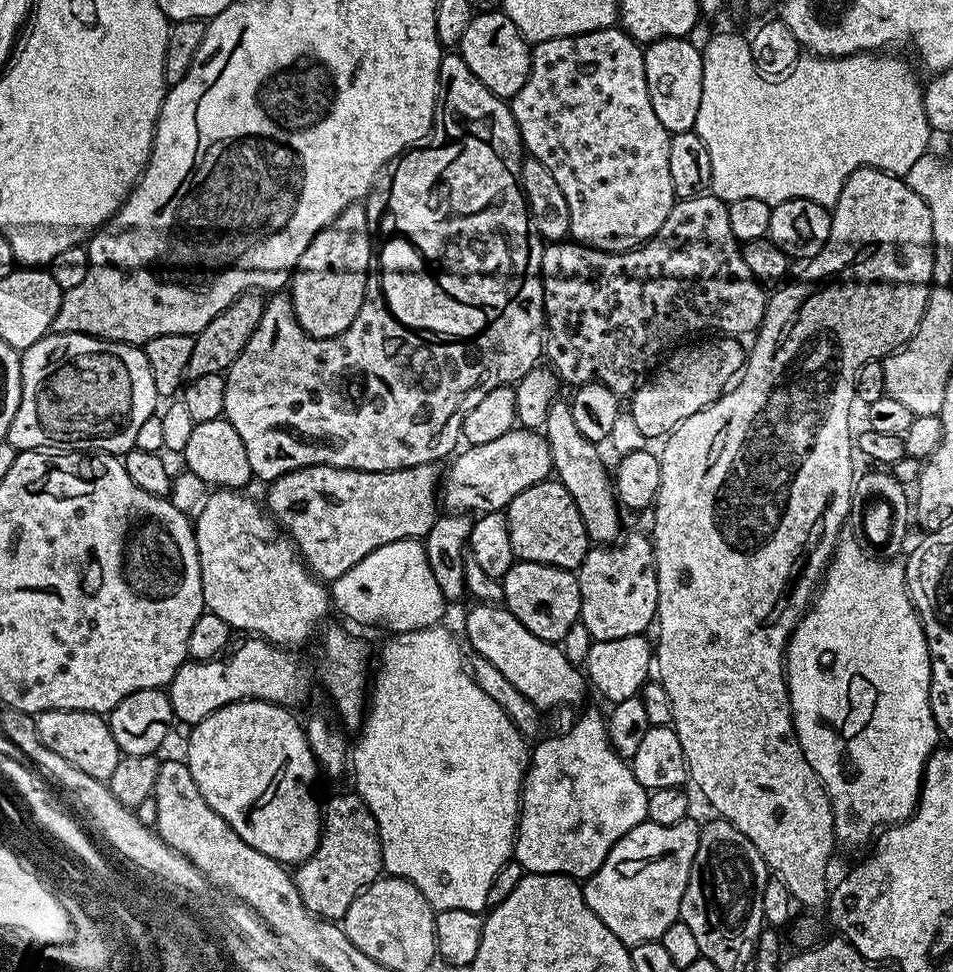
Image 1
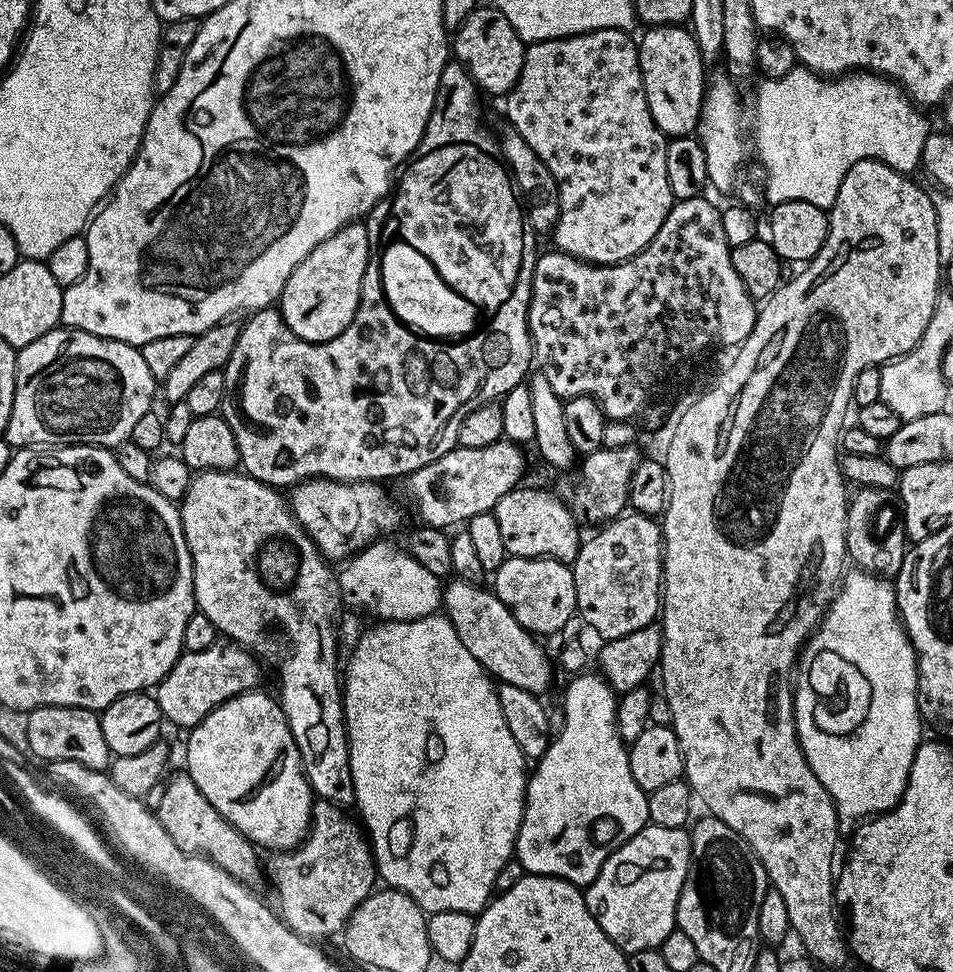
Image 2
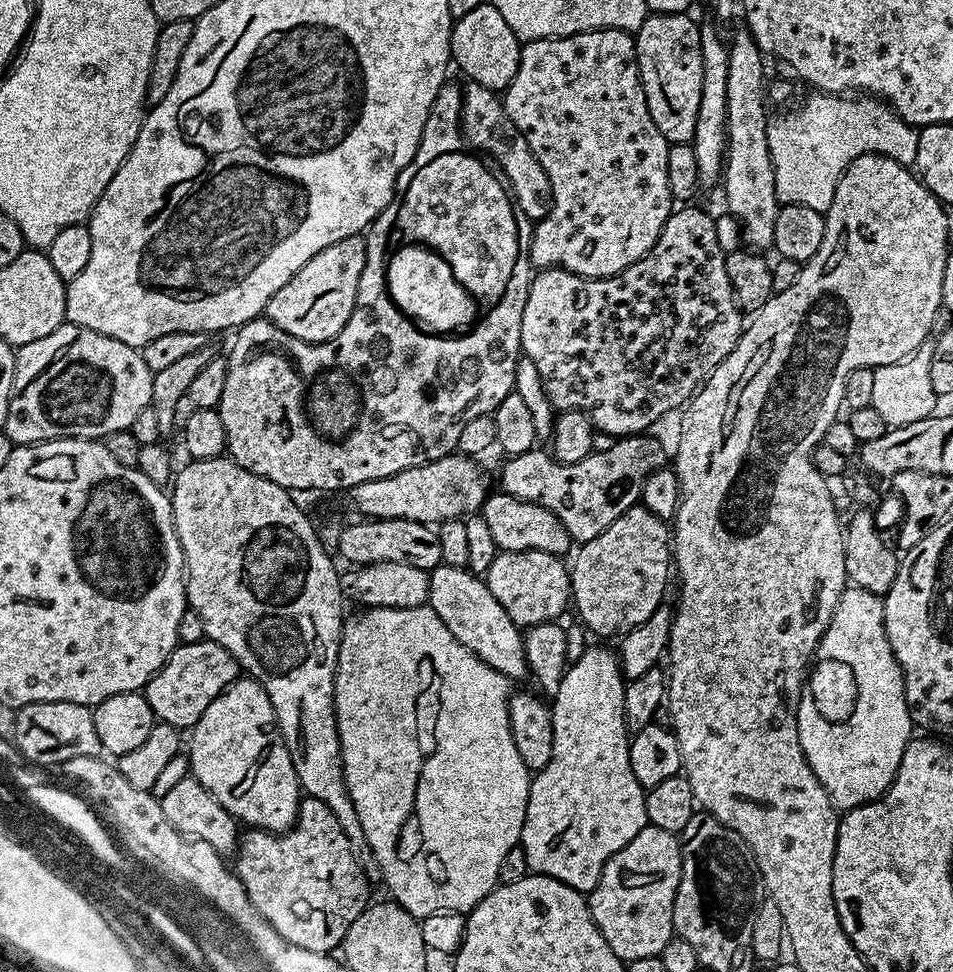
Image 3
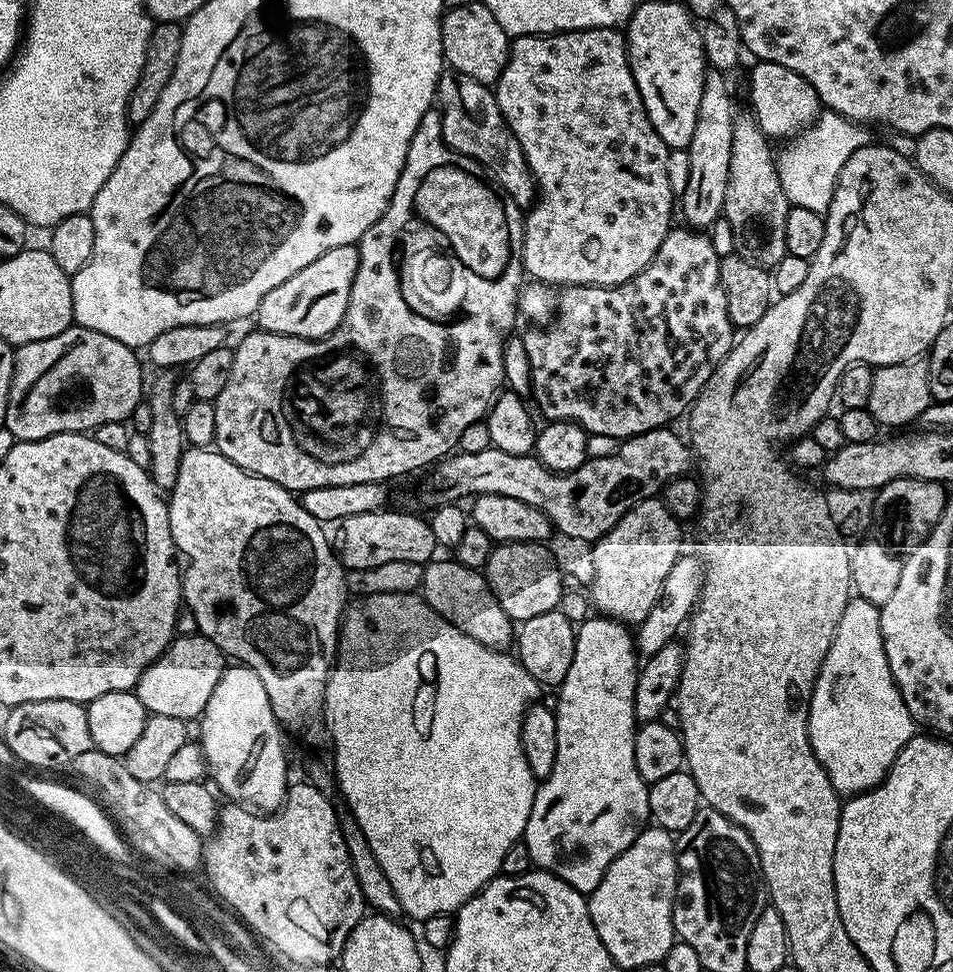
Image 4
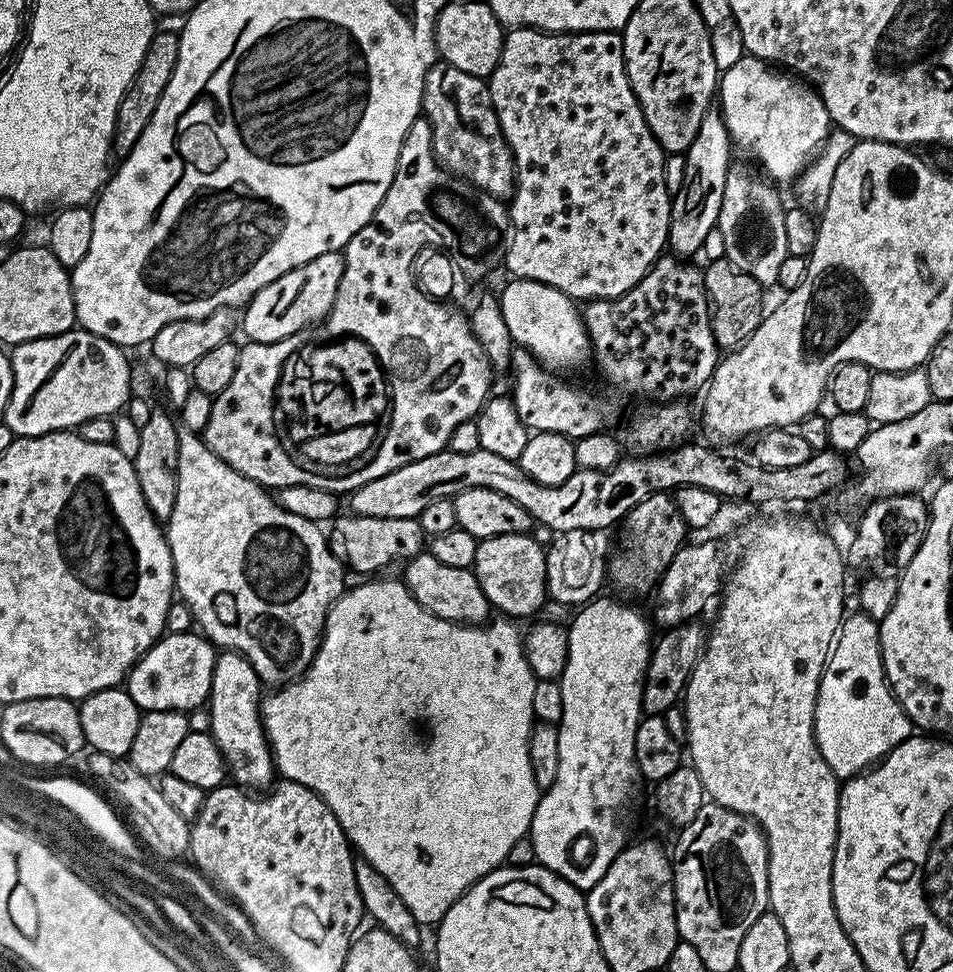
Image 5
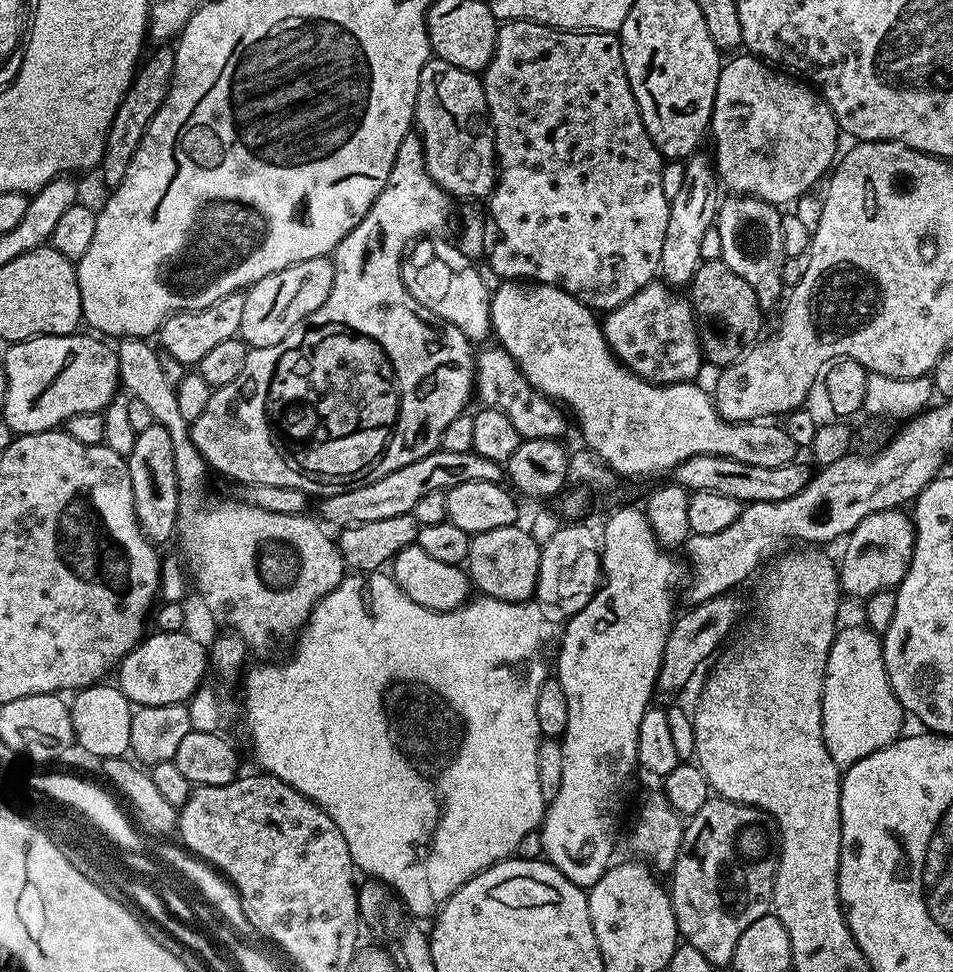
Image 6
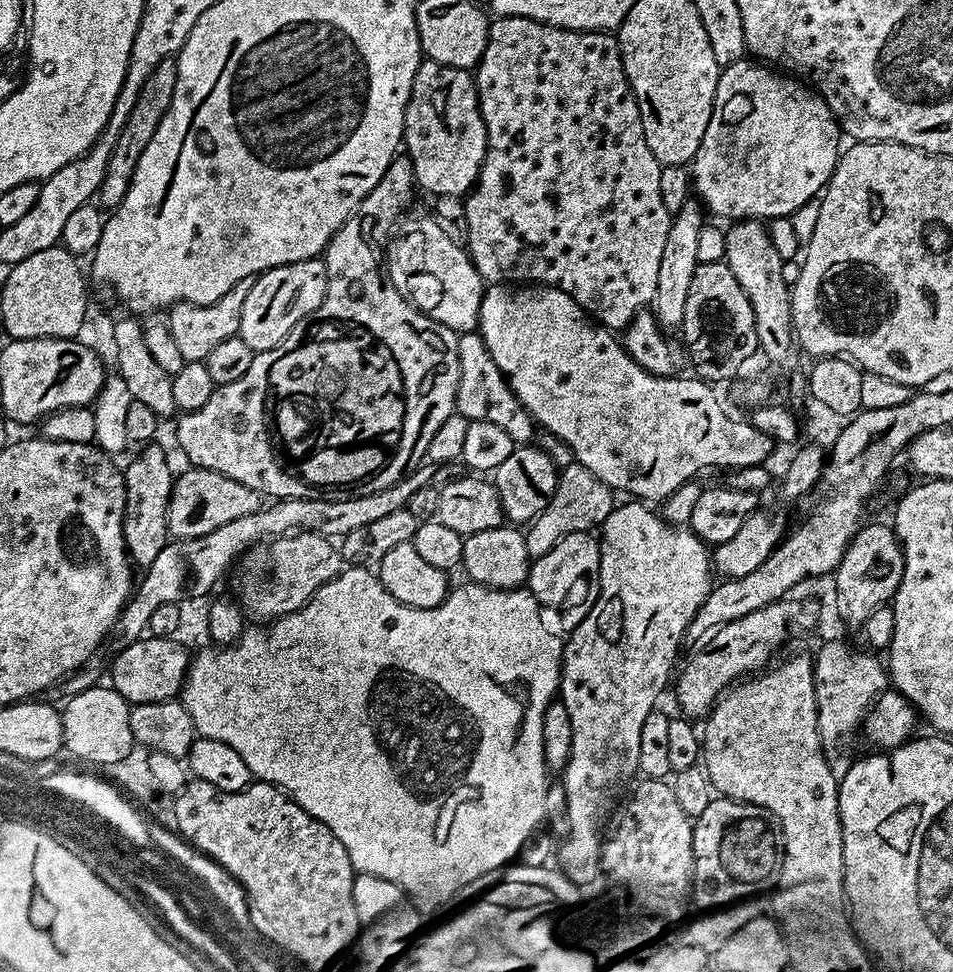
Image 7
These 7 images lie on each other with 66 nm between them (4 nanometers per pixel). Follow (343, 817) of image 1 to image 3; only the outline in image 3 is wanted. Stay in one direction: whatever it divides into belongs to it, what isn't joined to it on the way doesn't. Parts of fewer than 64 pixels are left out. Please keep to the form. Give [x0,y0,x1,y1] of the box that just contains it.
[234,796,370,953]

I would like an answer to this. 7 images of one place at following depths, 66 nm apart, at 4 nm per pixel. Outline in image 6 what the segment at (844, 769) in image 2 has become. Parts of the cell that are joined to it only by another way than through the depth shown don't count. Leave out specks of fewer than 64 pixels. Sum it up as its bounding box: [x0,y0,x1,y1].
[822,626,906,769]

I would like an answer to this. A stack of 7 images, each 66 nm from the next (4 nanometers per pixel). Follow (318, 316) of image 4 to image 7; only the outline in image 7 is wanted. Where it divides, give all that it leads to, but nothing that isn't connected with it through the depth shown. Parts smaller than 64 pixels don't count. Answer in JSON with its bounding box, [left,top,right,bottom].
[238,258,328,353]

